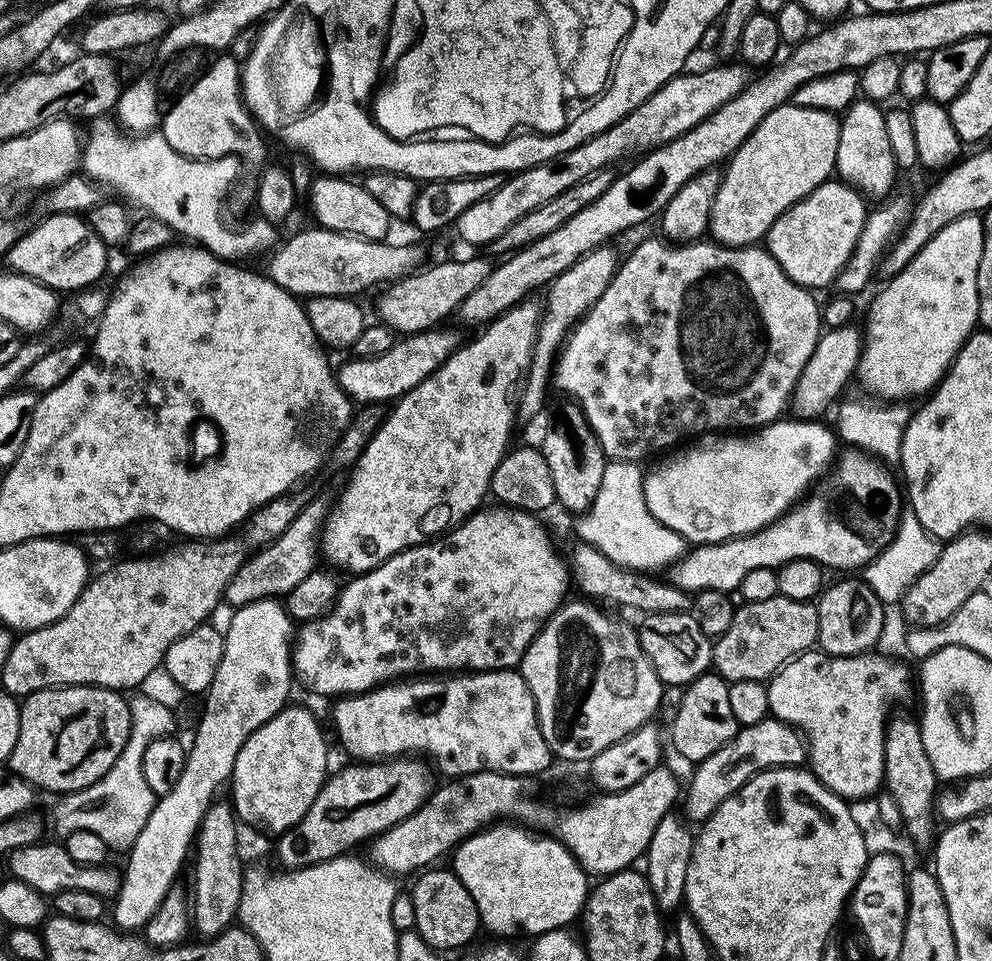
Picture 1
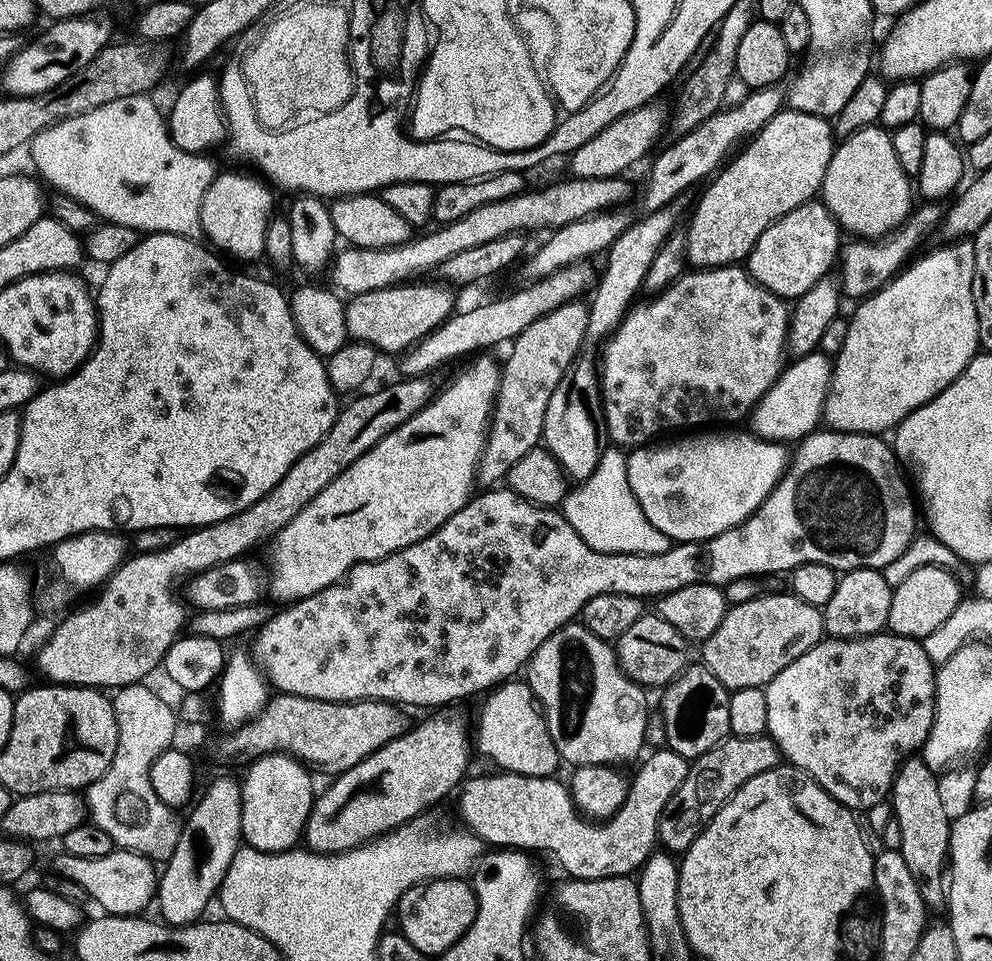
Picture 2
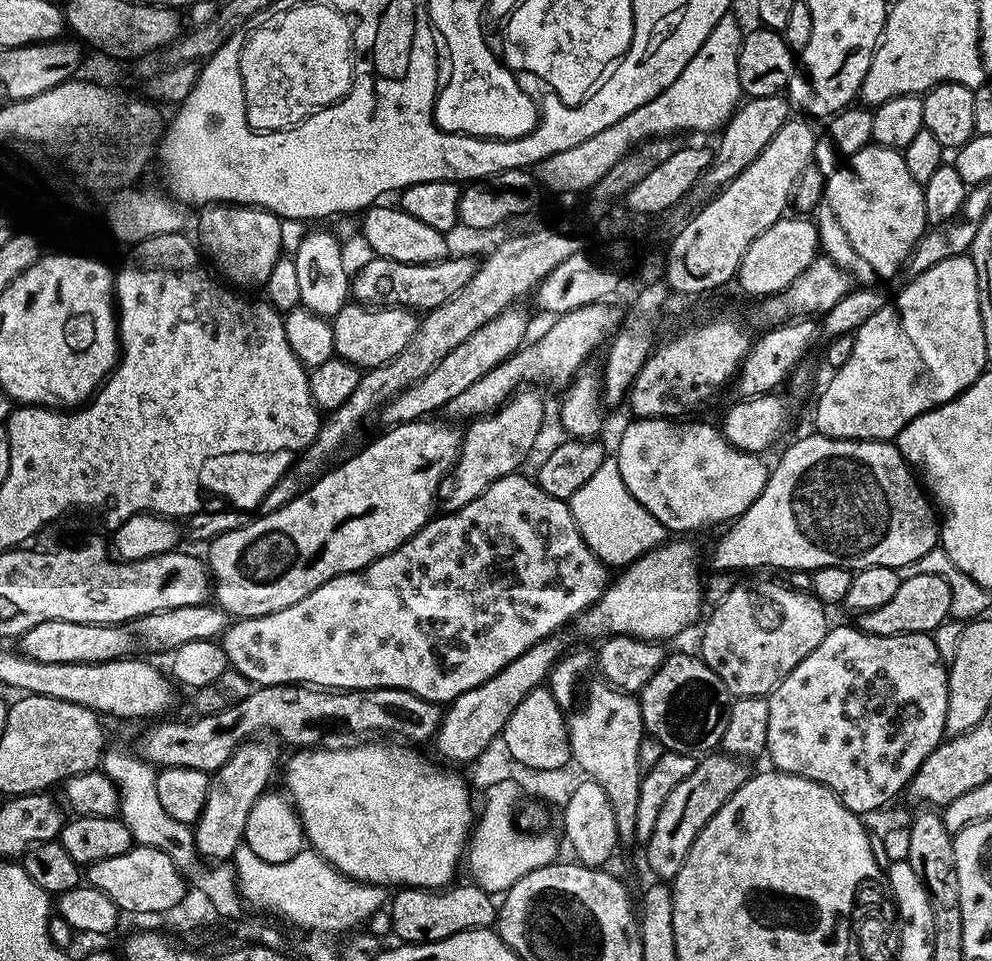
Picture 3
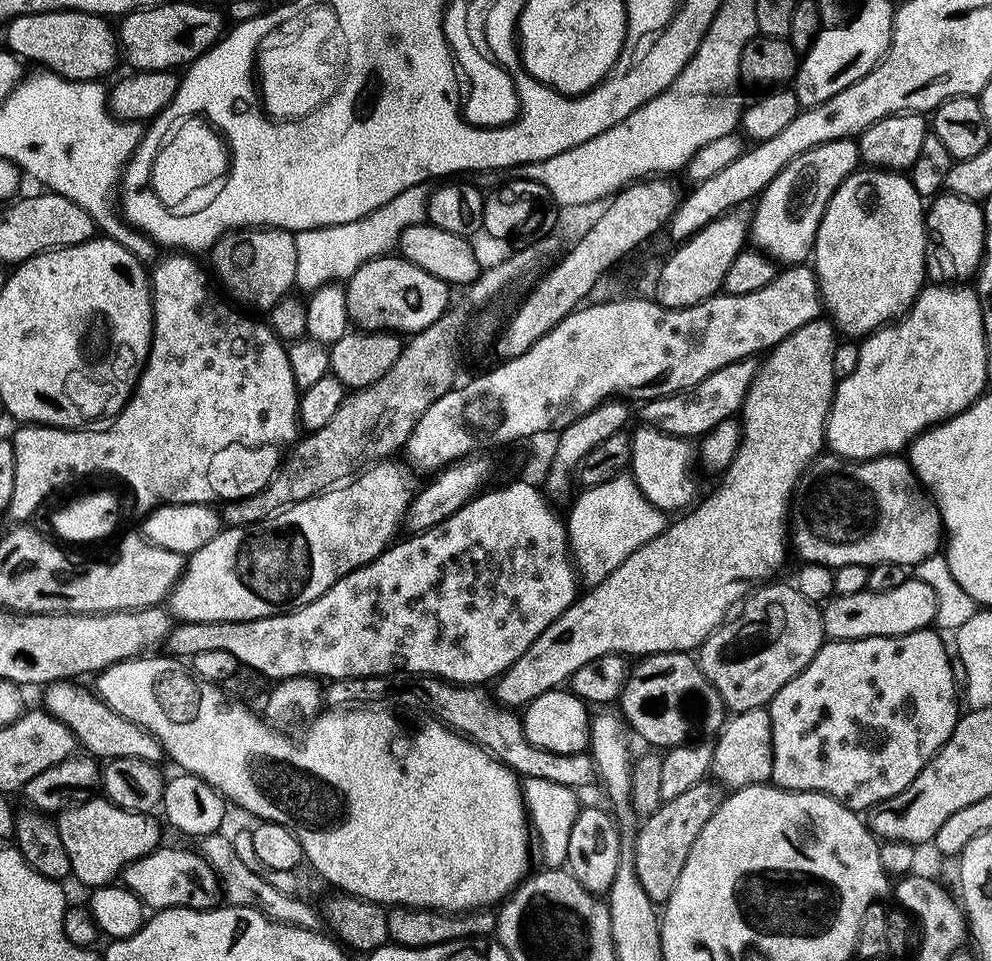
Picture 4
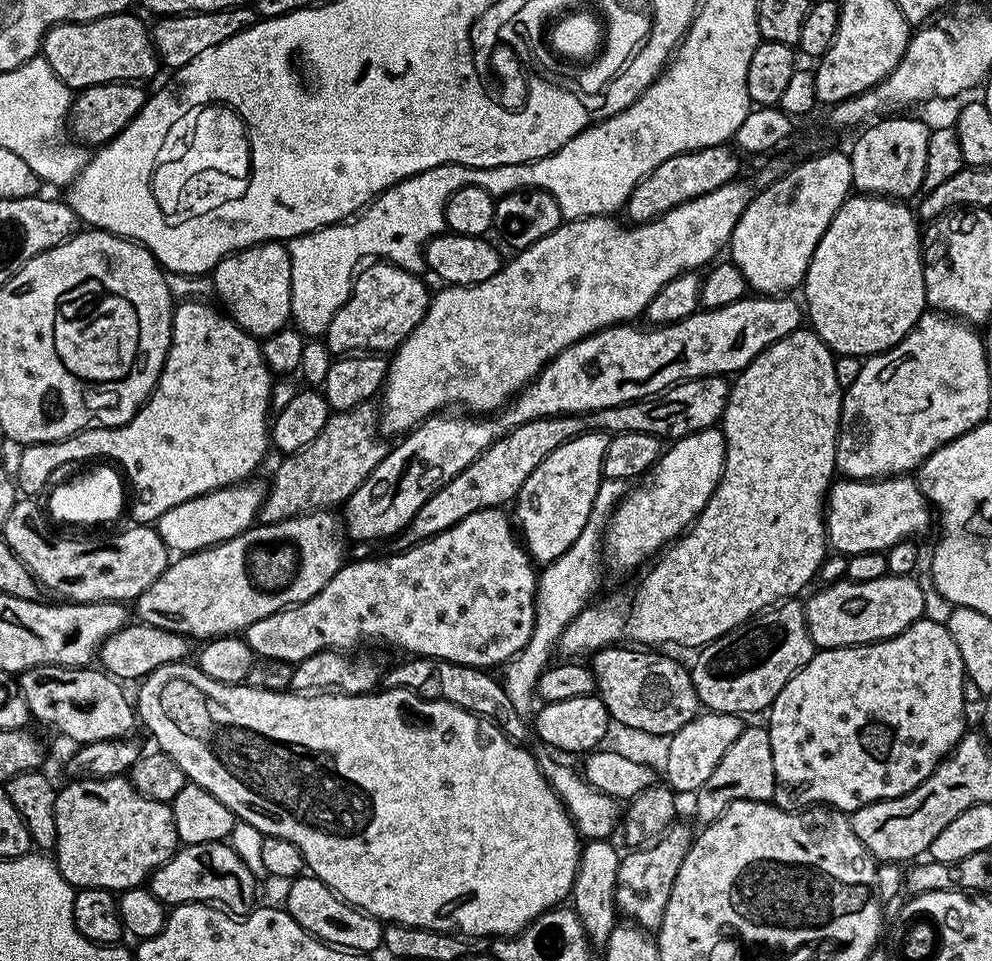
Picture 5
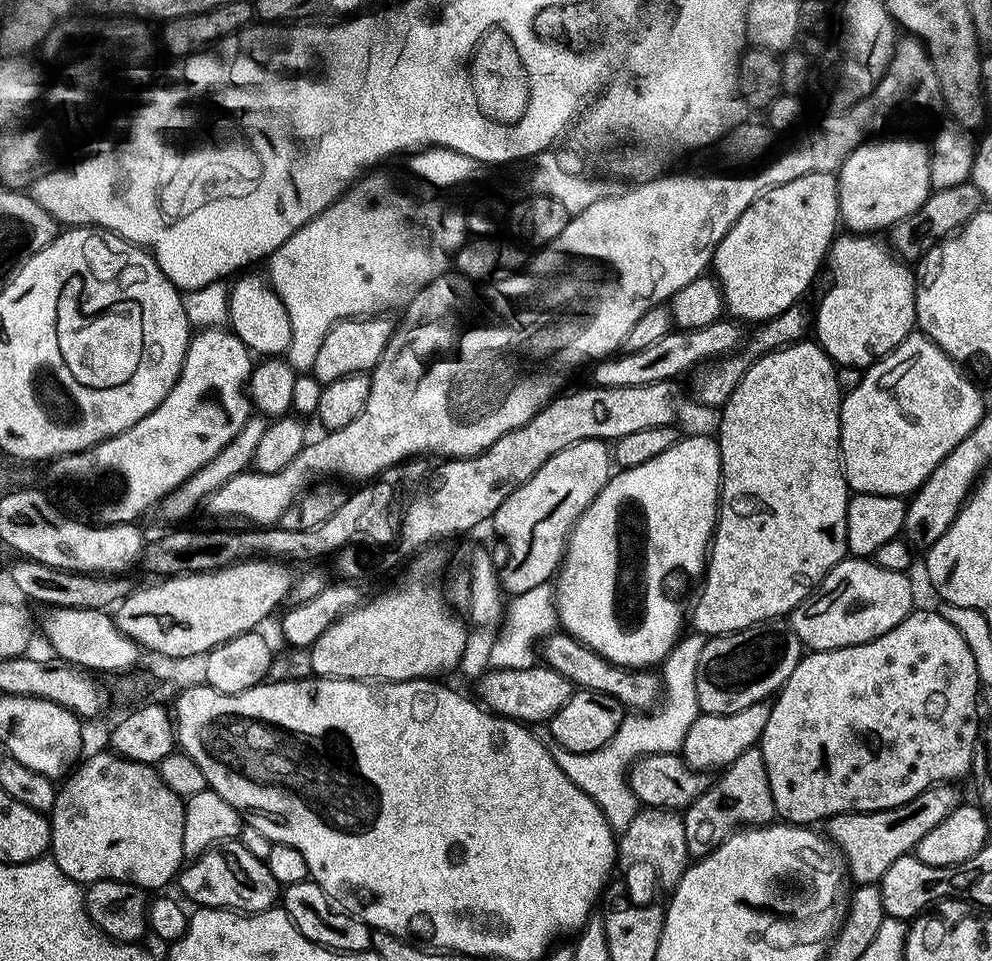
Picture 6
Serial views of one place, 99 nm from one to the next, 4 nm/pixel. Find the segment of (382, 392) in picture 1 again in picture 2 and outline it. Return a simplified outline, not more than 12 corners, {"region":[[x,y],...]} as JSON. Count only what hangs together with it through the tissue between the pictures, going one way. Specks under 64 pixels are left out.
{"region":[[581,262],[464,312],[401,355],[421,376],[520,336],[589,291]]}

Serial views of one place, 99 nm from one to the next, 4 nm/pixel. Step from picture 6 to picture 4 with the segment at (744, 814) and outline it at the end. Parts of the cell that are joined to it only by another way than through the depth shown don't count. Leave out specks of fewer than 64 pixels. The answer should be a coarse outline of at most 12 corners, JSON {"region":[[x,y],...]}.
{"region":[[767,708],[735,713],[713,743],[710,774],[730,790],[767,783]]}

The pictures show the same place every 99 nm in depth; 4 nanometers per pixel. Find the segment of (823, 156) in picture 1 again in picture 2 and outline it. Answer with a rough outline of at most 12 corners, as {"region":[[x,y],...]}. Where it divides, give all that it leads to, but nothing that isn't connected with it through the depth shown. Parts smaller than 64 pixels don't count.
{"region":[[782,110],[711,177],[686,227],[699,270],[747,261],[823,189],[825,117]]}

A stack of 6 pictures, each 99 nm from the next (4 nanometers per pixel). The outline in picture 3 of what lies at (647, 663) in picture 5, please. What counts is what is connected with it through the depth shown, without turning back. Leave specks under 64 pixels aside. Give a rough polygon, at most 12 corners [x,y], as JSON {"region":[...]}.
{"region":[[665,655],[639,691],[647,735],[721,747],[730,693],[699,655]]}

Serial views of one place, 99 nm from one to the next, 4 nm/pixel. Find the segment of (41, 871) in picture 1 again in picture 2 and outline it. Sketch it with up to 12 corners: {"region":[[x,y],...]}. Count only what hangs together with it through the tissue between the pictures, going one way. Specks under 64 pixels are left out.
{"region":[[142,853],[60,854],[63,879],[109,916],[153,903],[158,872]]}

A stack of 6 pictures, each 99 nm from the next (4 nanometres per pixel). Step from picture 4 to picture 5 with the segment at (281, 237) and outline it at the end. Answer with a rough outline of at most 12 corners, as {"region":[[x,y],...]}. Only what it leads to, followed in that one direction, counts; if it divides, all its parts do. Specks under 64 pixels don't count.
{"region":[[279,241],[230,253],[211,281],[257,338],[287,327],[290,258]]}

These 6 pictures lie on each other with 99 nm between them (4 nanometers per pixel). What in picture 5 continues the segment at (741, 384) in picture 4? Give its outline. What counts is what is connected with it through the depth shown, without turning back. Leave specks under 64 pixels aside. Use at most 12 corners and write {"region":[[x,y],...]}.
{"region":[[723,375],[504,433],[418,510],[417,541],[508,506],[583,432],[675,442],[719,425]]}

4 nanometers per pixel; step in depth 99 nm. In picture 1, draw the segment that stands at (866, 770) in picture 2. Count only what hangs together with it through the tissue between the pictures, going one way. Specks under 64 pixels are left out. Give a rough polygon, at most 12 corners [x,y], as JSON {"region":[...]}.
{"region":[[809,650],[766,684],[810,770],[881,791],[892,704],[914,676],[873,650]]}

